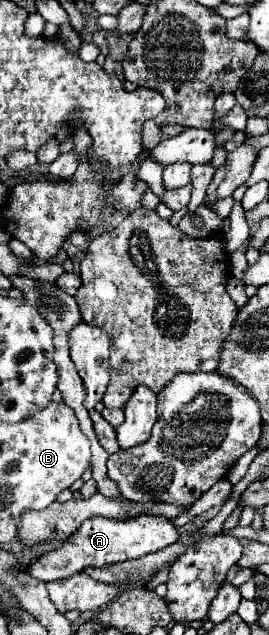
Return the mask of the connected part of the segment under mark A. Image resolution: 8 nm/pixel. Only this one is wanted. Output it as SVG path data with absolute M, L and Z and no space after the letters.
M142 515L142 517L134 517L134 519L126 519L126 521L92 517L92 519L84 521L80 525L80 529L72 535L72 539L68 539L62 547L36 559L28 567L28 571L32 577L36 577L44 583L58 581L58 579L72 577L74 573L78 573L84 567L102 567L102 565L110 565L110 563L120 563L120 561L144 557L148 553L160 551L160 549L176 543L178 539L180 539L178 527L170 519L164 519L162 515L160 517Z

